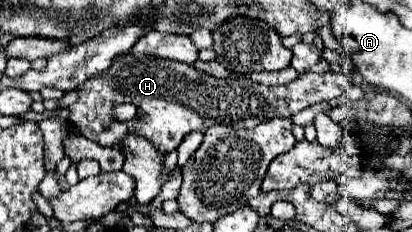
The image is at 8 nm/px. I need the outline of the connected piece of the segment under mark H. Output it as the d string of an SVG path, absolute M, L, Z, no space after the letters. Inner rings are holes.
M127 53L117 57L105 73L79 85L79 99L69 107L69 121L81 131L81 135L103 147L117 147L125 133L135 131L147 137L161 153L171 153L193 131L205 133L209 127L221 123L231 125L233 129L253 129L273 117L291 119L295 113L313 103L341 97L351 85L353 83L345 73L329 71L323 75L303 73L289 85L269 87L249 79L215 79L179 61ZM117 103L133 103L143 113L133 121L119 123L111 117L111 109Z

